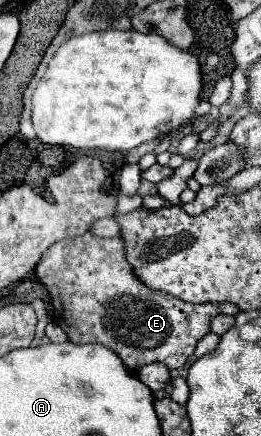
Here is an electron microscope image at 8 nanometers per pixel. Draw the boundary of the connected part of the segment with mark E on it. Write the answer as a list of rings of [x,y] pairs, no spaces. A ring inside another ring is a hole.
[[[88,232],[60,240],[58,244],[46,248],[46,254],[42,254],[36,264],[36,280],[46,286],[54,306],[54,322],[66,330],[70,342],[102,344],[114,350],[124,366],[132,372],[152,362],[162,362],[168,368],[184,366],[186,360],[194,354],[196,342],[210,332],[212,318],[220,314],[218,304],[190,304],[148,288],[132,274],[120,238],[100,238]]]

